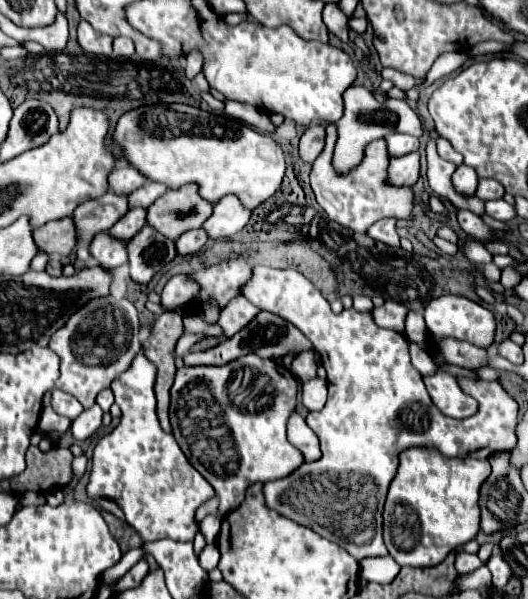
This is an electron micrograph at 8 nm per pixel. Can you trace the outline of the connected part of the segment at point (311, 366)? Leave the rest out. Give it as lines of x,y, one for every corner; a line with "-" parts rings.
305,351
305,353
299,353
299,355
293,359
291,371
293,371
293,375
295,375
301,383
305,383
305,381
317,377
317,367
319,367
319,365
321,365
321,363
319,363
319,355
317,355
315,351

